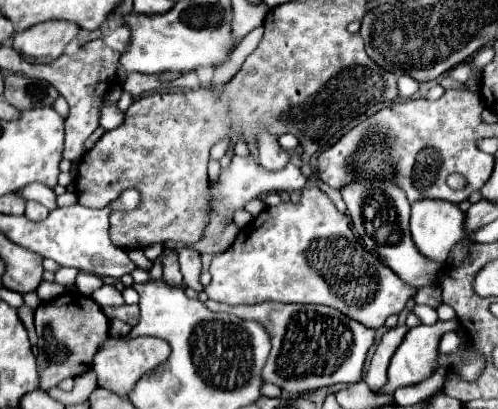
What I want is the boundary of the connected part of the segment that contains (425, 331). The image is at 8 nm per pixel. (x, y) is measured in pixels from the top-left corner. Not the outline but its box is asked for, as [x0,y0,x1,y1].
[379,321,459,393]

